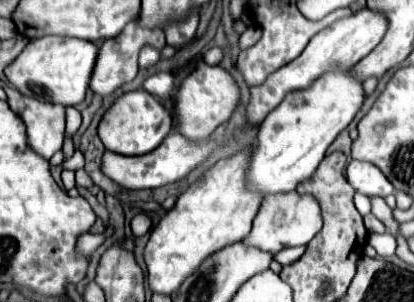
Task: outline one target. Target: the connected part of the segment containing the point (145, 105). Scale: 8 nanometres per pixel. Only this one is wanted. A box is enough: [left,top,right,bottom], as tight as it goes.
[97,90,173,156]

